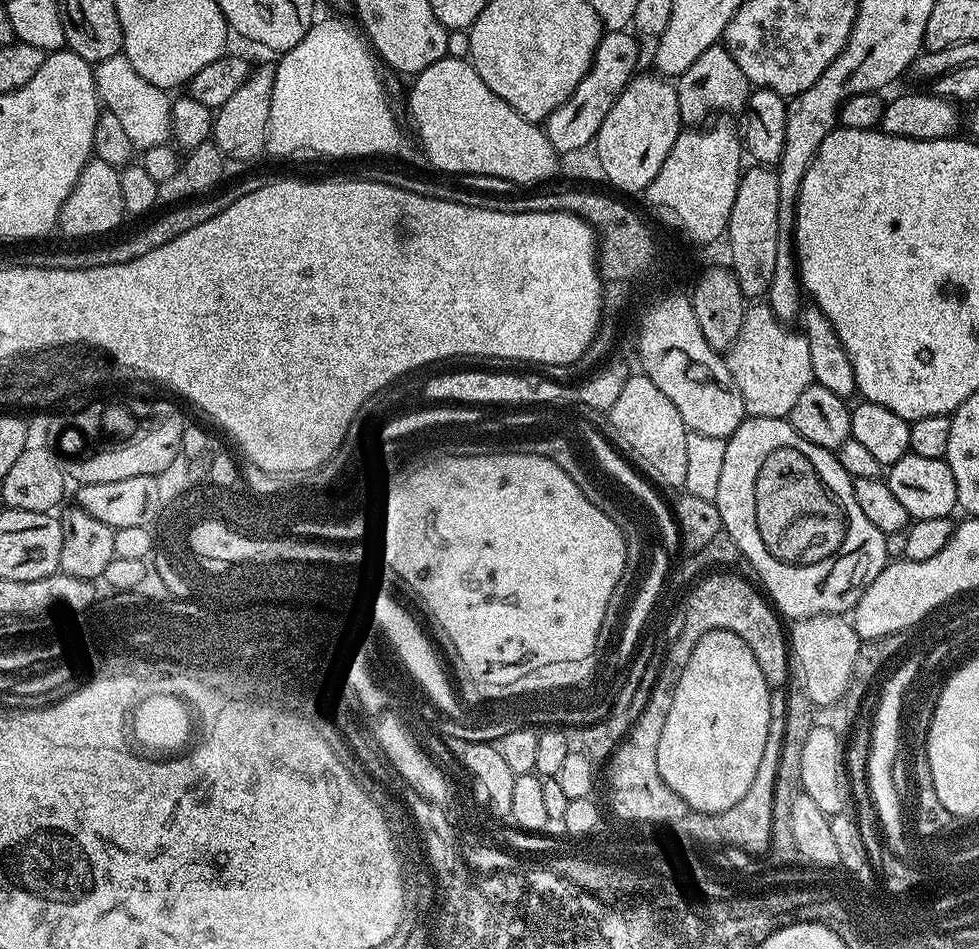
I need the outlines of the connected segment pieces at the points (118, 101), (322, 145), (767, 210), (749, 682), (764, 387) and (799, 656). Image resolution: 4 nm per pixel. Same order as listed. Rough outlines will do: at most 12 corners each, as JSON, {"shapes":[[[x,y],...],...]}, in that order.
{"shapes":[[[123,54],[98,62],[101,105],[133,149],[169,143],[172,100]],[[317,19],[275,65],[267,155],[388,156],[378,60]],[[743,169],[726,233],[745,297],[764,298],[778,254],[778,174]],[[714,628],[676,683],[658,774],[693,813],[750,790],[772,693]],[[749,305],[728,369],[747,415],[787,417],[813,383],[810,348]],[[851,619],[794,620],[791,679],[843,701],[862,643]]]}

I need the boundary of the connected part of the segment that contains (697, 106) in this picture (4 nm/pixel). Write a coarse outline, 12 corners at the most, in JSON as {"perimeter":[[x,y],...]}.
{"perimeter":[[723,43],[675,81],[680,119],[743,113],[753,90]]}

